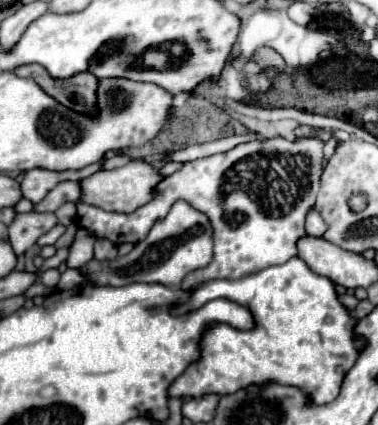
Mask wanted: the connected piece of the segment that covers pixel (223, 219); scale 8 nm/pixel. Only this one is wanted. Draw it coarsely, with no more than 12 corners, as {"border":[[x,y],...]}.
{"border":[[319,139],[243,143],[185,163],[129,215],[77,201],[77,225],[139,243],[183,199],[213,259],[181,289],[297,255]]}

